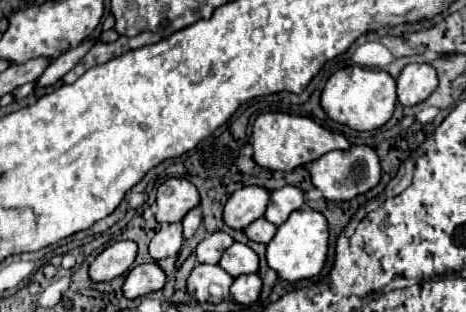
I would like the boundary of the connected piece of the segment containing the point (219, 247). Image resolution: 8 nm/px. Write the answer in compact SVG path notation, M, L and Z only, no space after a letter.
M213 232L207 234L199 244L197 244L197 260L205 264L217 264L221 254L233 244L233 238L225 232Z

